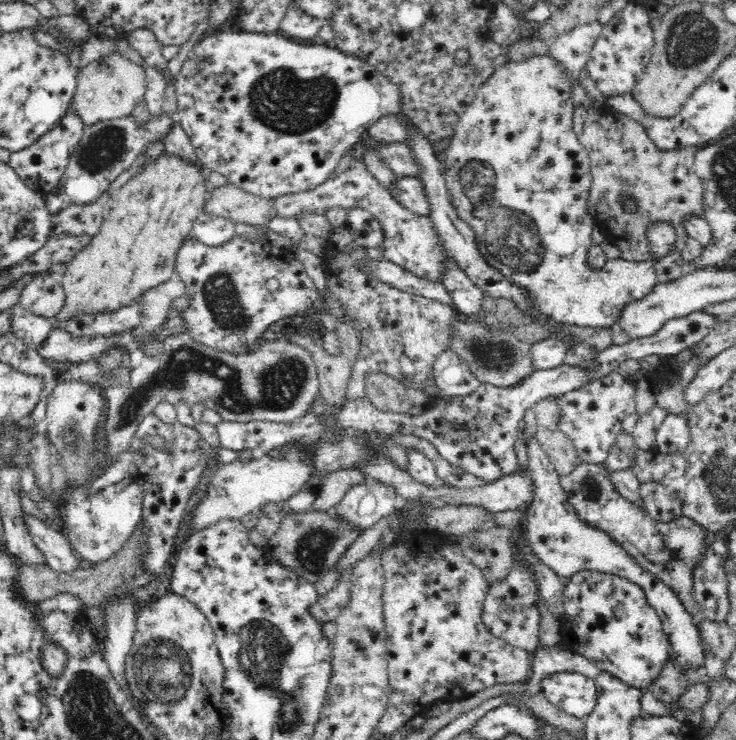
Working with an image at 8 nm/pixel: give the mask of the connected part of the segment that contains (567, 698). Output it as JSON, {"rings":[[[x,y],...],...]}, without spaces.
{"rings":[[[578,672],[546,674],[541,680],[541,693],[565,714],[583,719],[596,704],[596,685],[590,677]]]}

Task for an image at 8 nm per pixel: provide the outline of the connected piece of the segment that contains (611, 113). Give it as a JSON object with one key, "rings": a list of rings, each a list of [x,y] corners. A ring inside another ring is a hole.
{"rings":[[[607,105],[575,106],[572,128],[591,160],[593,181],[586,198],[586,209],[593,218],[593,225],[600,228],[605,242],[617,248],[621,261],[647,262],[651,258],[646,239],[648,222],[669,222],[679,239],[670,256],[653,264],[657,283],[676,281],[684,276],[687,268],[681,250],[690,238],[685,222],[690,217],[705,216],[701,180],[693,168],[695,148],[684,145],[662,150],[648,136],[641,122]],[[624,196],[631,196],[638,202],[633,213],[624,211]]]}

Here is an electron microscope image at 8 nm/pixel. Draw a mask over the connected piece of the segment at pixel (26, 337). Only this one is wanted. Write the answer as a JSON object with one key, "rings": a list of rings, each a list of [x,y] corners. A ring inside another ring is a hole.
{"rings":[[[18,303],[12,308],[11,321],[11,331],[24,341],[28,348],[36,351],[43,345],[43,342],[57,325],[54,320],[36,316],[19,306]]]}

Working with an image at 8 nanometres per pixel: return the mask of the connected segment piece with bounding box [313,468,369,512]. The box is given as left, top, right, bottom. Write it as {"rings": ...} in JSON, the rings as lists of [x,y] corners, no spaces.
{"rings":[[[338,468],[334,472],[321,475],[322,484],[314,501],[313,511],[332,511],[344,498],[346,491],[356,484],[364,484],[369,479],[356,469]]]}

